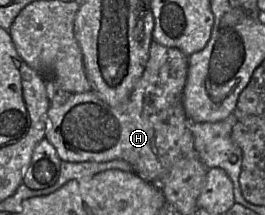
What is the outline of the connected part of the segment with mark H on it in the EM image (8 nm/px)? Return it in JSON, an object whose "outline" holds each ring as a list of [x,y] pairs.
{"outline":[[[153,40],[150,44],[149,59],[146,63],[145,69],[141,77],[136,82],[128,99],[120,105],[111,106],[101,100],[92,90],[83,93],[71,94],[67,101],[59,106],[51,106],[47,111],[47,128],[45,138],[55,147],[58,156],[62,161],[69,162],[82,162],[82,161],[95,161],[106,162],[110,160],[120,159],[127,161],[132,171],[140,176],[143,180],[152,183],[156,186],[162,184],[162,178],[167,174],[173,165],[184,158],[196,157],[197,152],[195,150],[194,137],[189,128],[189,119],[186,115],[183,105],[183,91],[187,80],[189,65],[189,56],[183,53],[176,47],[168,47]]]}

